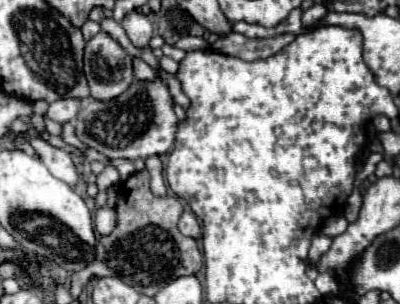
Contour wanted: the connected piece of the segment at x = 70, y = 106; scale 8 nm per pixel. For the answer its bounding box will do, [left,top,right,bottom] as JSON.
[45,98,83,124]

